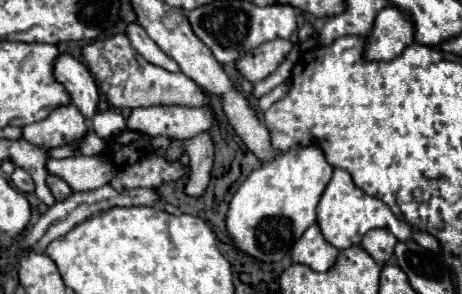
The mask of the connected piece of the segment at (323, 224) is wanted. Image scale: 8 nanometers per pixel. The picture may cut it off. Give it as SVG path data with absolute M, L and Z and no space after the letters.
M334 169L334 175L332 175L330 183L326 185L326 189L320 197L316 213L318 213L316 223L318 223L324 239L340 251L348 249L348 247L354 247L354 245L360 245L364 233L368 233L370 229L388 229L398 241L414 239L418 245L424 245L426 249L432 249L434 253L442 251L436 237L432 237L428 233L422 233L422 231L414 231L410 225L396 219L396 215L388 209L388 205L384 201L380 201L372 195L366 195L360 187L356 187L354 181L352 181L352 175L344 169Z

